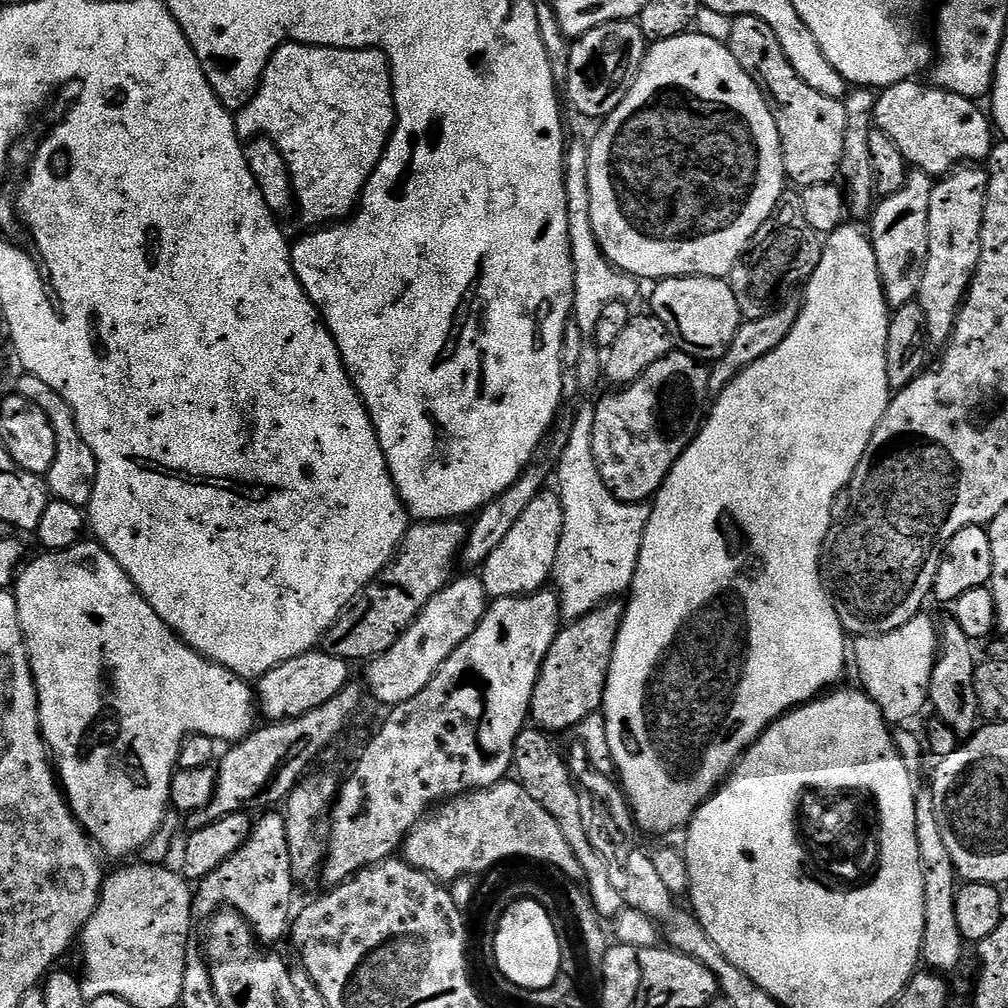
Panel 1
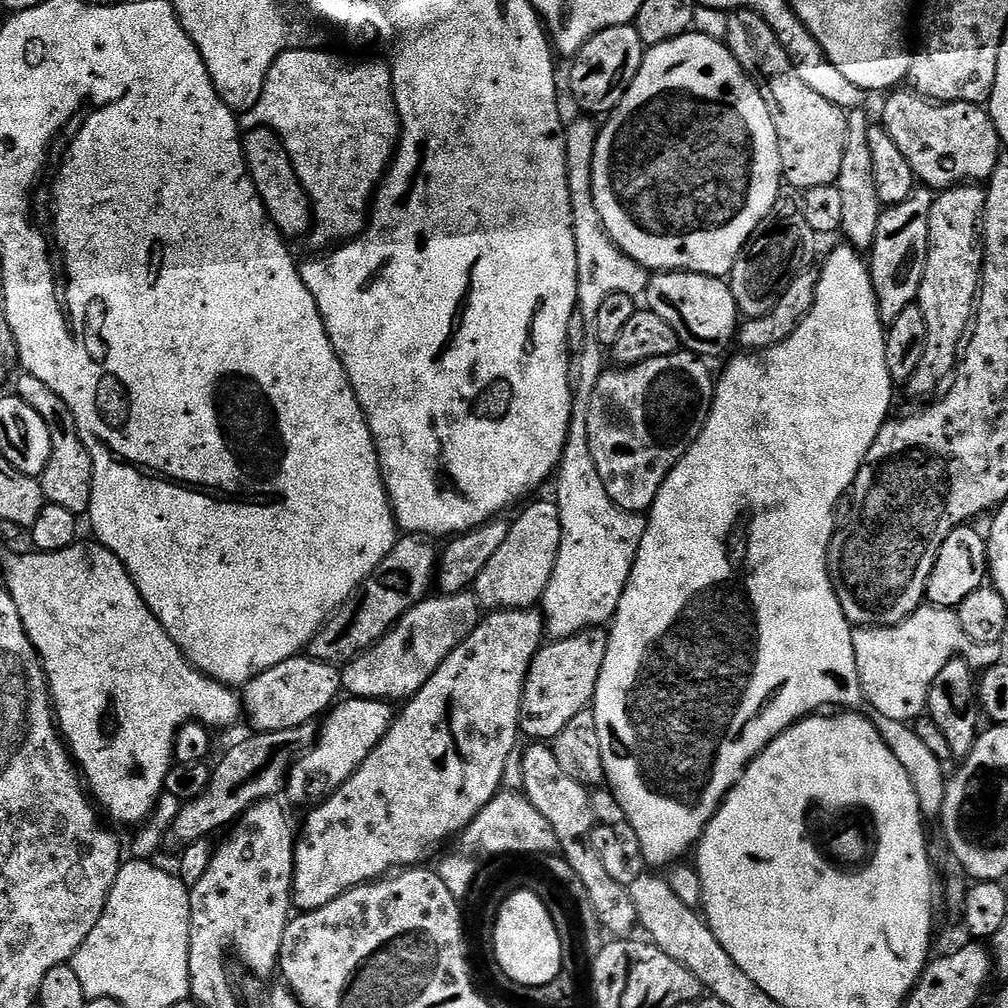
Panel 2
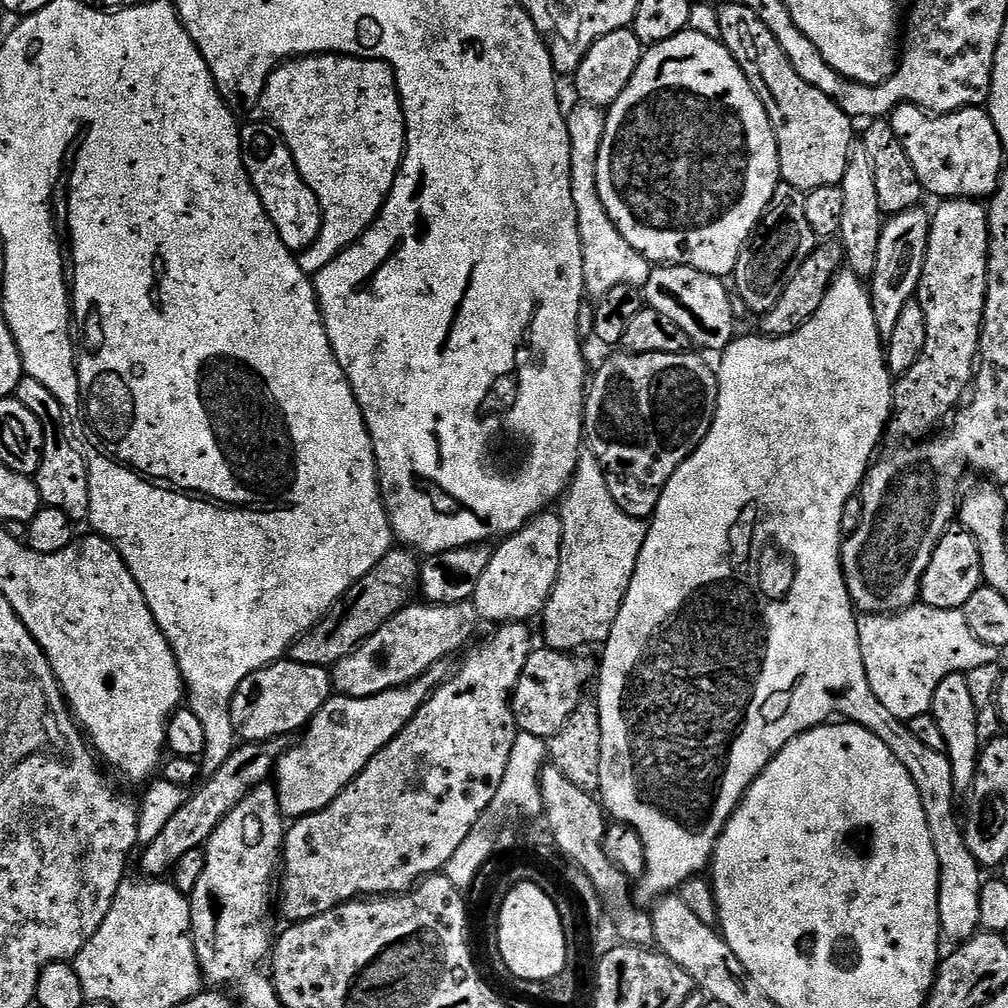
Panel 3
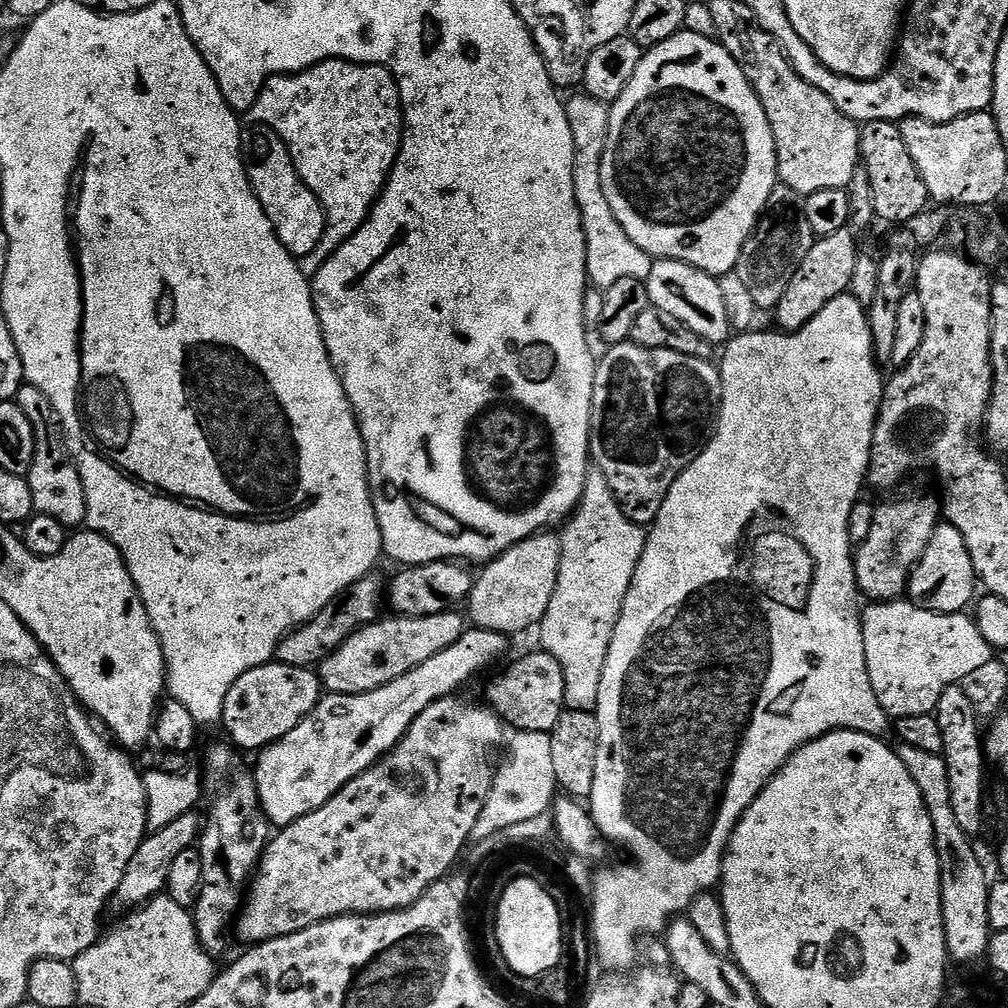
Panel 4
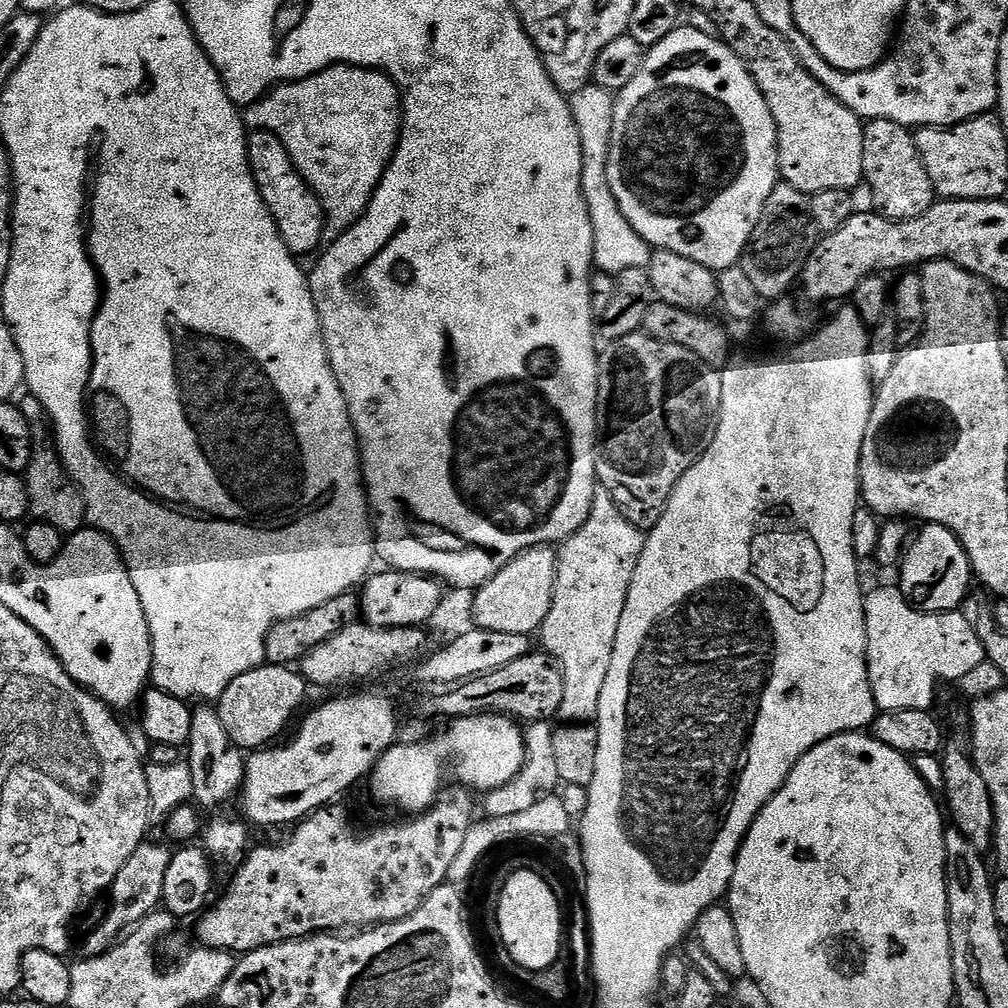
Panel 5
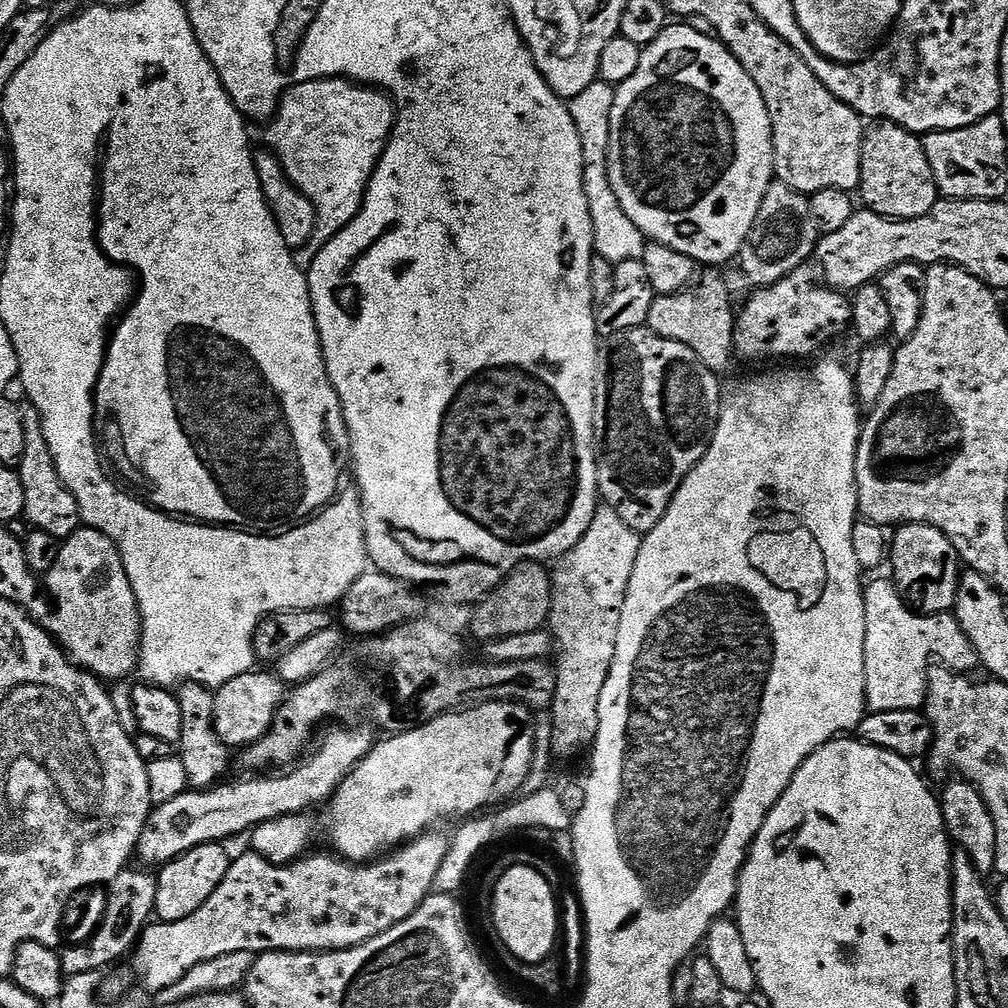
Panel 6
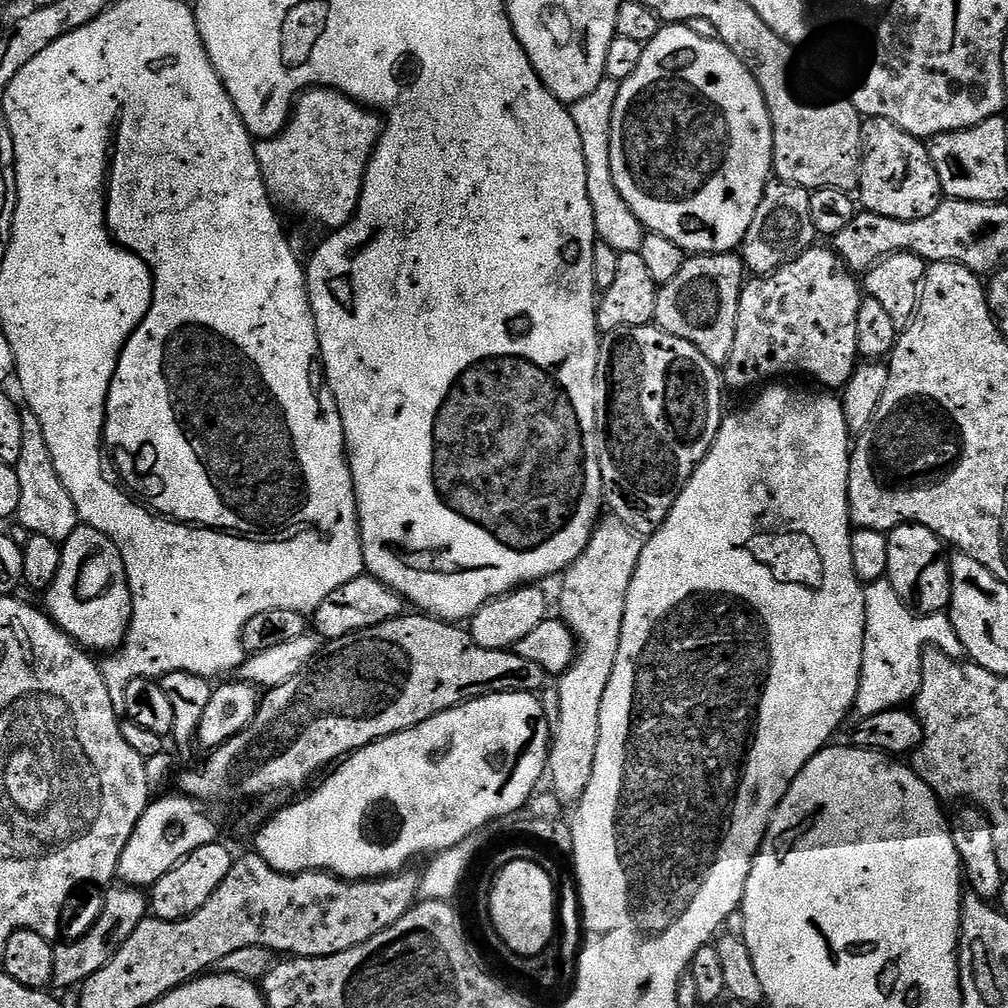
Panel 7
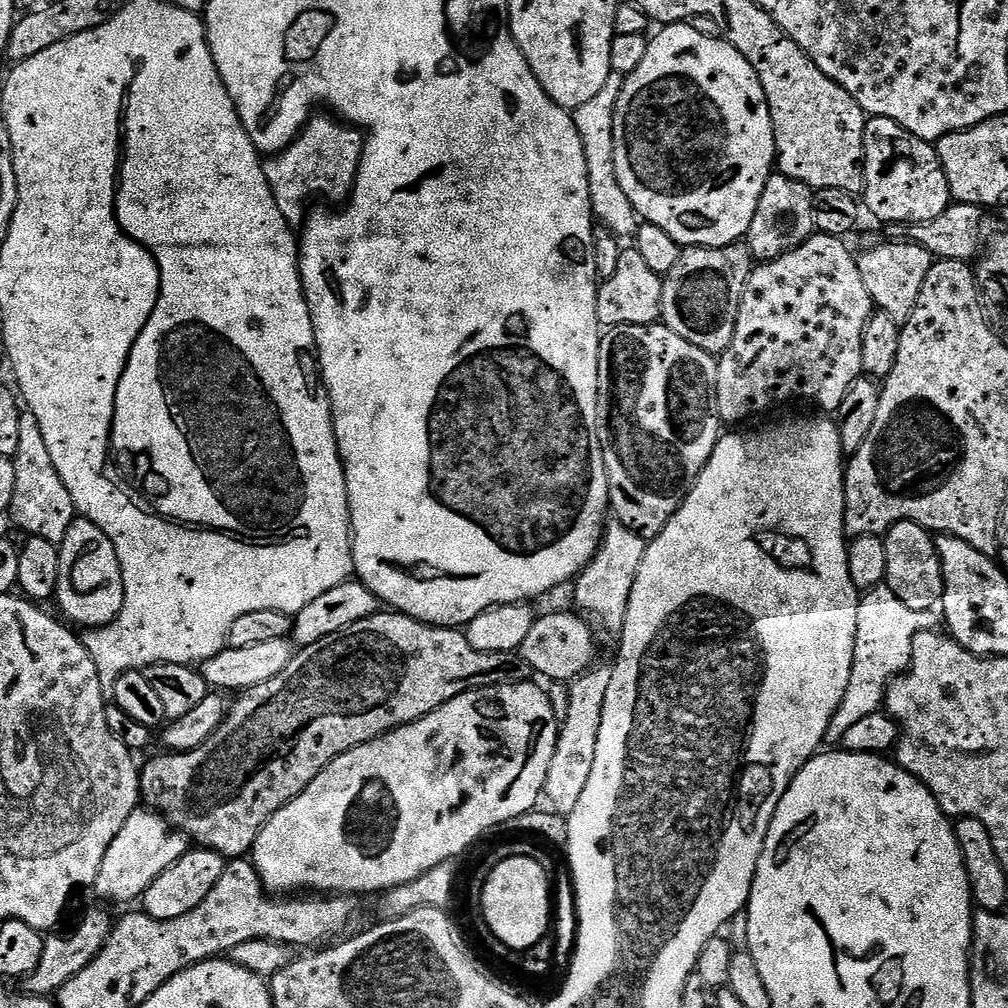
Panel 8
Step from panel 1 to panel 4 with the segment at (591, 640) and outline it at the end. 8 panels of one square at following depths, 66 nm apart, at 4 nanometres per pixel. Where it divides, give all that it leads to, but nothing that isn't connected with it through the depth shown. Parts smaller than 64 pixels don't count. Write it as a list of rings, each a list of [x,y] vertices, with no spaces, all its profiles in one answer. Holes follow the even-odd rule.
[[[535,650],[529,656],[516,660],[497,680],[488,684],[487,707],[491,708],[509,729],[520,731],[540,731],[552,733],[558,724],[559,716],[565,712],[564,695],[566,694],[566,682],[562,674],[562,666],[558,666],[556,659],[543,650]]]

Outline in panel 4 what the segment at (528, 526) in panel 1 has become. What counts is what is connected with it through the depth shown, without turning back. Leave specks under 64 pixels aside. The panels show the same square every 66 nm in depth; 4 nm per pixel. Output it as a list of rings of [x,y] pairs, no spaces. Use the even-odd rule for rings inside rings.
[[[555,531],[536,532],[530,538],[510,546],[497,560],[483,565],[484,572],[475,577],[472,593],[466,601],[466,616],[475,627],[513,634],[535,629],[554,598],[558,570],[562,562],[560,536]]]

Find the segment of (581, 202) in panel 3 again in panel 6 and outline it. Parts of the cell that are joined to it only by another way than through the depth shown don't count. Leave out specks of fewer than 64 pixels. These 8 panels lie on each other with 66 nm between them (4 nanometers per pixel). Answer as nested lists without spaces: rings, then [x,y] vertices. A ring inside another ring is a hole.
[[[597,80],[582,94],[567,101],[570,118],[578,126],[578,138],[582,138],[582,162],[584,163],[584,189],[586,202],[590,206],[590,218],[594,226],[594,252],[597,257],[606,259],[612,265],[627,260],[643,260],[646,237],[626,218],[614,186],[610,186],[608,173],[608,151],[610,150],[610,110],[614,106],[616,88],[604,81]]]

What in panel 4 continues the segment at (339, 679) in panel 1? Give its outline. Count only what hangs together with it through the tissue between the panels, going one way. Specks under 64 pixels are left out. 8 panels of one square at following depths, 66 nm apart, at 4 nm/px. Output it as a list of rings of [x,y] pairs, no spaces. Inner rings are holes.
[[[269,662],[242,674],[238,682],[230,686],[230,694],[226,694],[224,699],[222,728],[228,731],[237,749],[263,750],[290,734],[290,730],[294,730],[294,726],[298,726],[298,722],[302,722],[302,718],[314,710],[321,695],[320,678],[312,668]]]

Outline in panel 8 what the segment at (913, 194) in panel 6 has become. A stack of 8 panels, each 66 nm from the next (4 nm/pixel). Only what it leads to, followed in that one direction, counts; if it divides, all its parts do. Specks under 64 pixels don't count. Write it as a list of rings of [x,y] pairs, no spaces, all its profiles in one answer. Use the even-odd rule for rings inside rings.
[[[869,117],[864,132],[864,174],[865,184],[862,200],[877,220],[886,224],[904,224],[912,227],[933,221],[945,212],[952,203],[952,191],[942,170],[935,145],[931,141],[910,134],[904,127],[898,126],[892,119]]]

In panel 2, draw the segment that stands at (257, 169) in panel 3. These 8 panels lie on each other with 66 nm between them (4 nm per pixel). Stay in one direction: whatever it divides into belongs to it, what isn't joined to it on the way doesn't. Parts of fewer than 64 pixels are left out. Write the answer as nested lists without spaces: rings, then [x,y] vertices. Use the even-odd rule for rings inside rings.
[[[263,126],[251,128],[242,139],[244,161],[248,164],[252,181],[271,221],[285,239],[292,240],[302,234],[307,235],[312,224],[312,204],[276,132]]]

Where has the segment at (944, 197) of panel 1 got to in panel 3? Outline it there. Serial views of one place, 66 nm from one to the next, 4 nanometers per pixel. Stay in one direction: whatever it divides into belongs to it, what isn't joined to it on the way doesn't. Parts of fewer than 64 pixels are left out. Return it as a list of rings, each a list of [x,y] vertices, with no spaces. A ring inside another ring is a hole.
[[[948,198],[937,204],[940,205],[937,206],[936,212],[934,208],[934,215],[931,217],[928,226],[928,253],[926,254],[926,262],[922,266],[920,288],[915,294],[915,299],[922,306],[922,314],[926,314],[926,346],[922,350],[918,362],[914,362],[914,366],[910,366],[910,370],[907,374],[899,377],[899,379],[895,381],[892,389],[890,432],[891,435],[893,432],[894,435],[901,436],[901,441],[904,442],[919,442],[925,438],[931,437],[934,432],[932,427],[934,427],[939,420],[945,419],[944,421],[947,421],[949,417],[957,411],[958,405],[965,399],[966,393],[971,389],[974,383],[980,354],[980,327],[984,321],[984,307],[986,306],[986,294],[988,293],[988,210],[980,200]]]

